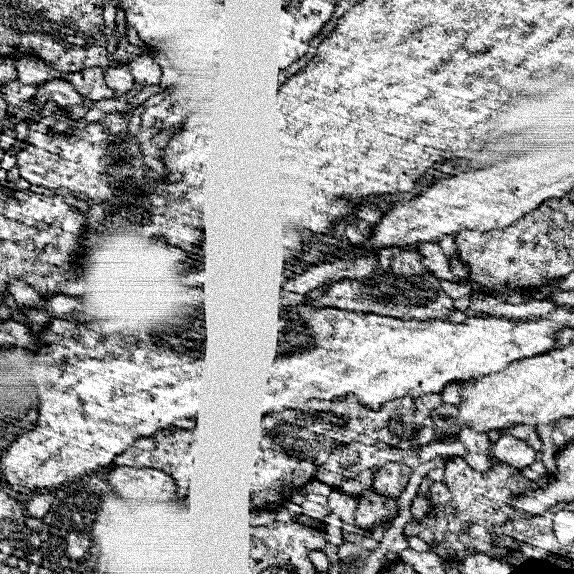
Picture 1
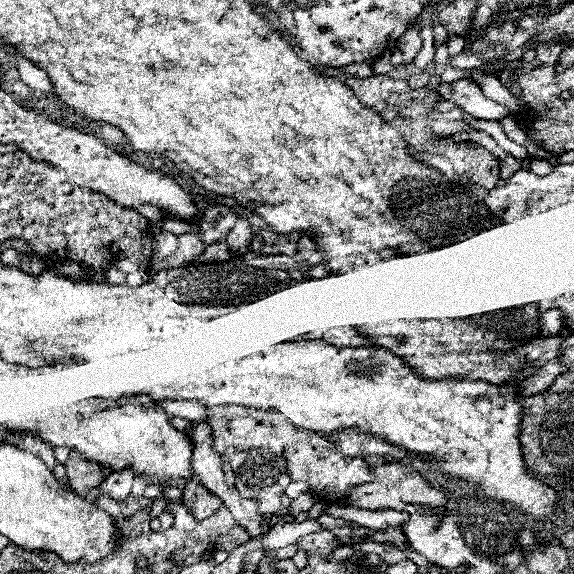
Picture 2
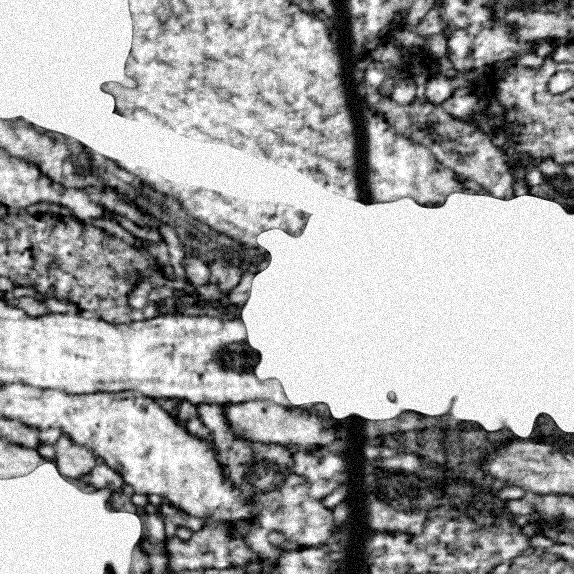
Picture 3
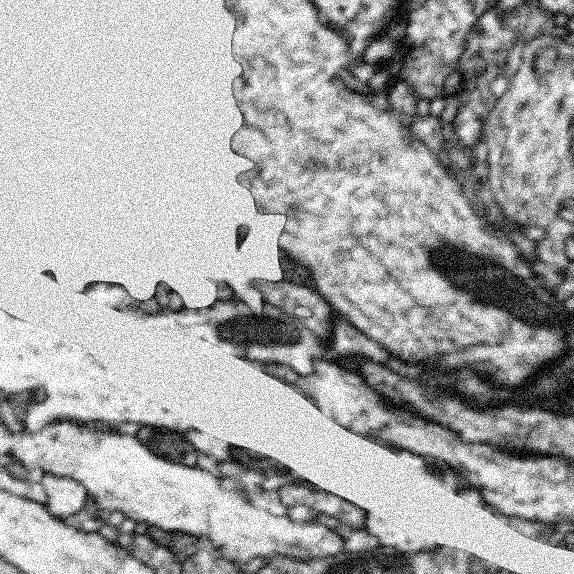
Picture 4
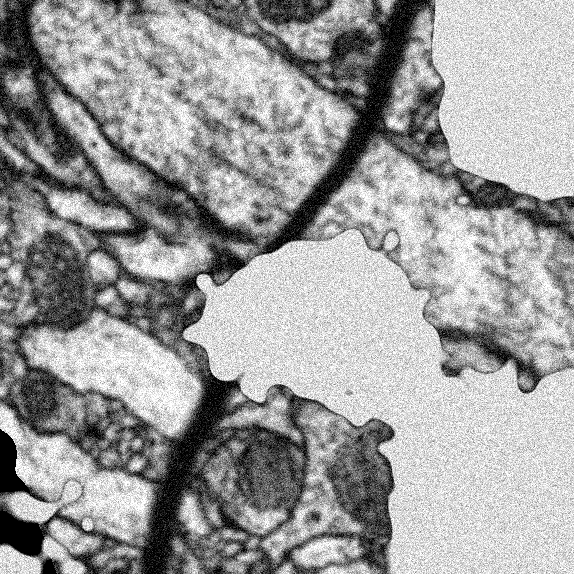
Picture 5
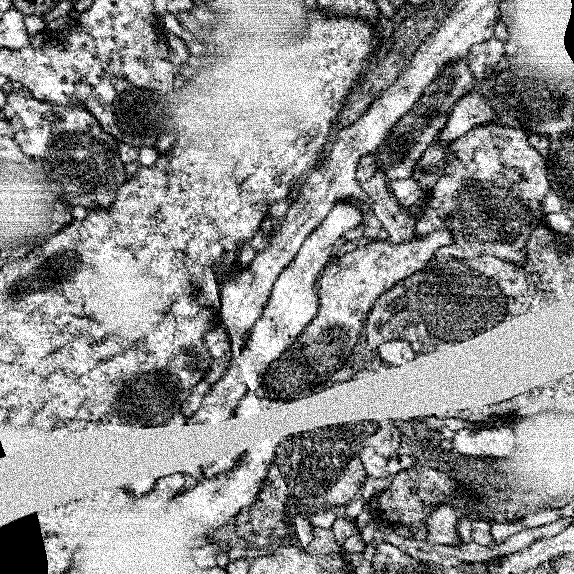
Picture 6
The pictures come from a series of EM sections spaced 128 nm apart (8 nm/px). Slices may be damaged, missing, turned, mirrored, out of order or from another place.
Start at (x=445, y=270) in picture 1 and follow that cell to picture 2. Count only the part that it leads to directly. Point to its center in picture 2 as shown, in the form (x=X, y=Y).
(x=165, y=243)

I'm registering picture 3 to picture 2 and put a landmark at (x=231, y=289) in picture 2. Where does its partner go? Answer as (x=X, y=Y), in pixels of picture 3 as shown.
(x=216, y=306)

